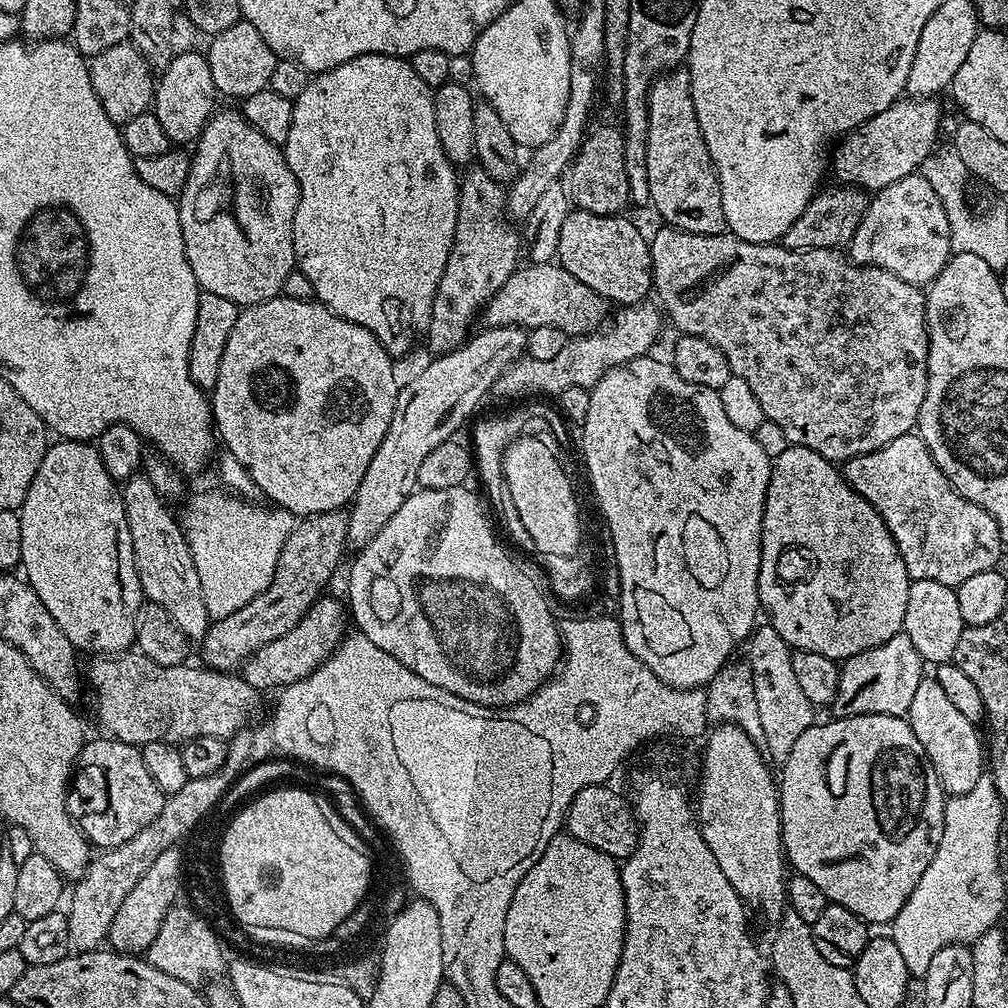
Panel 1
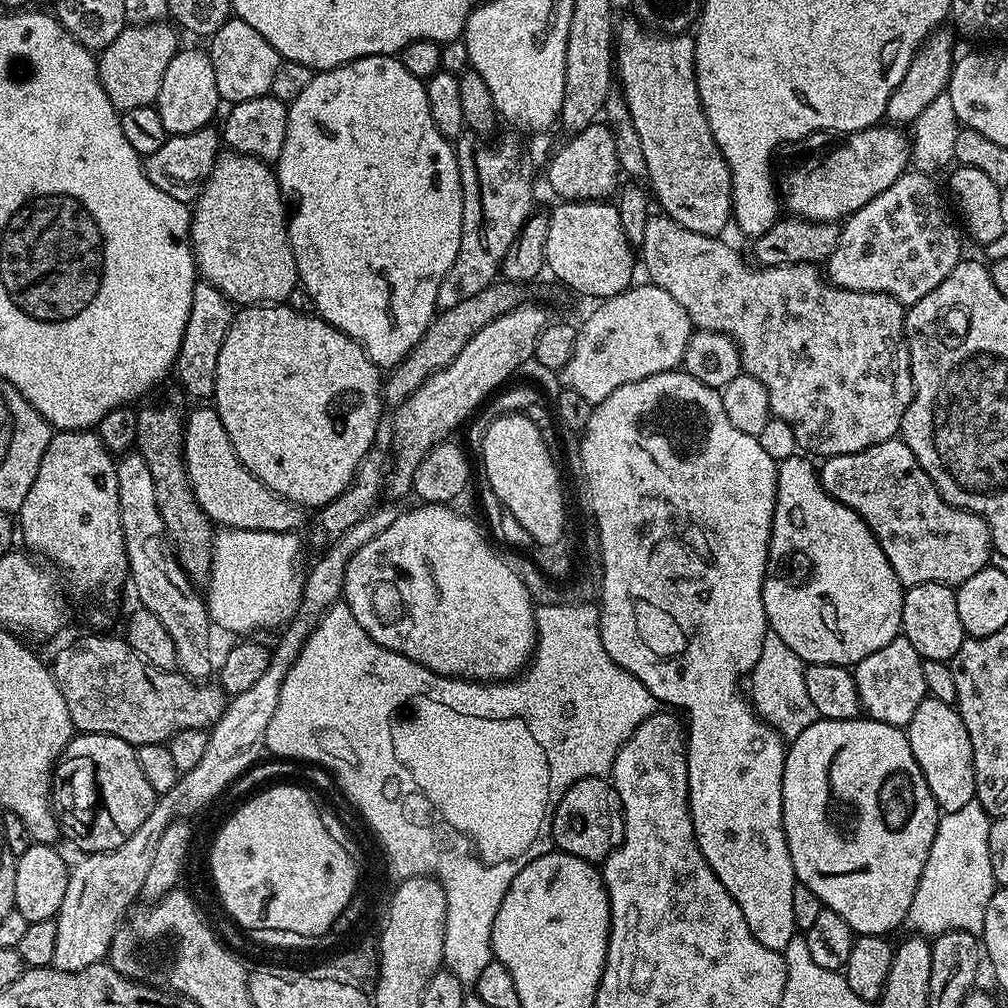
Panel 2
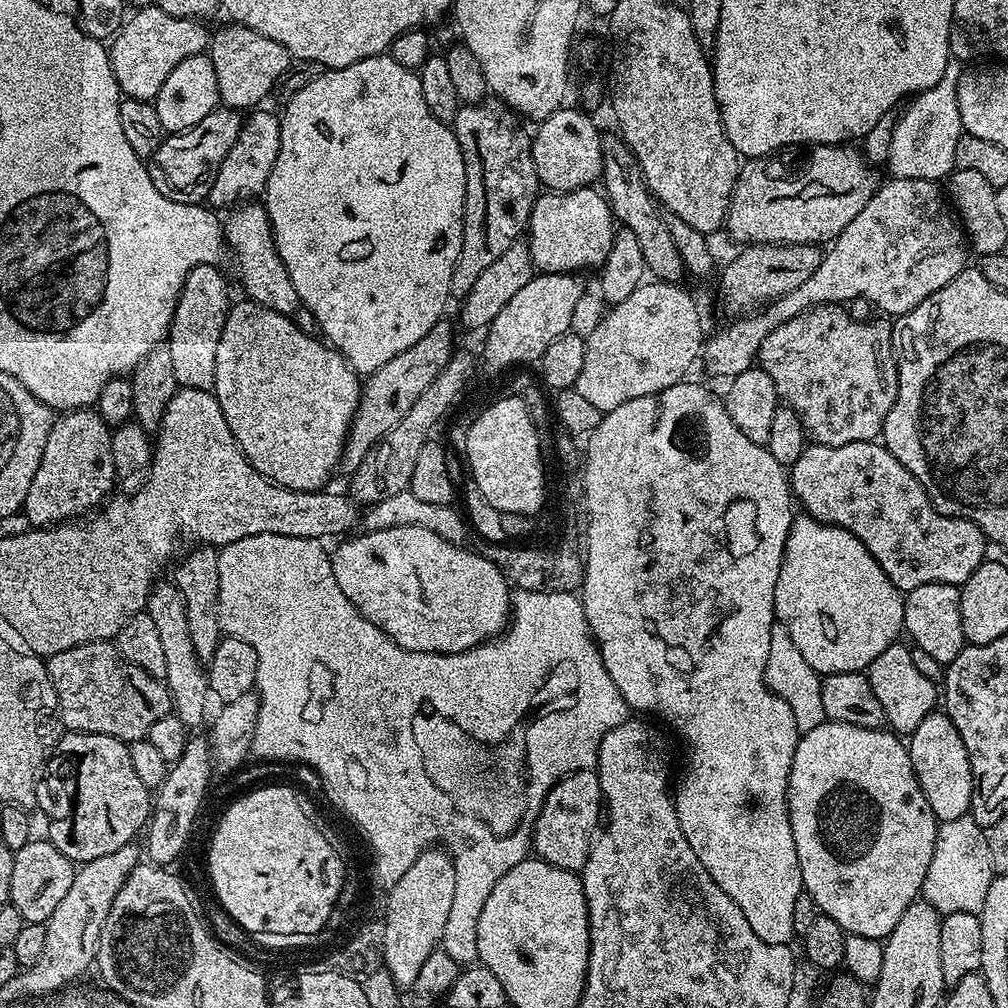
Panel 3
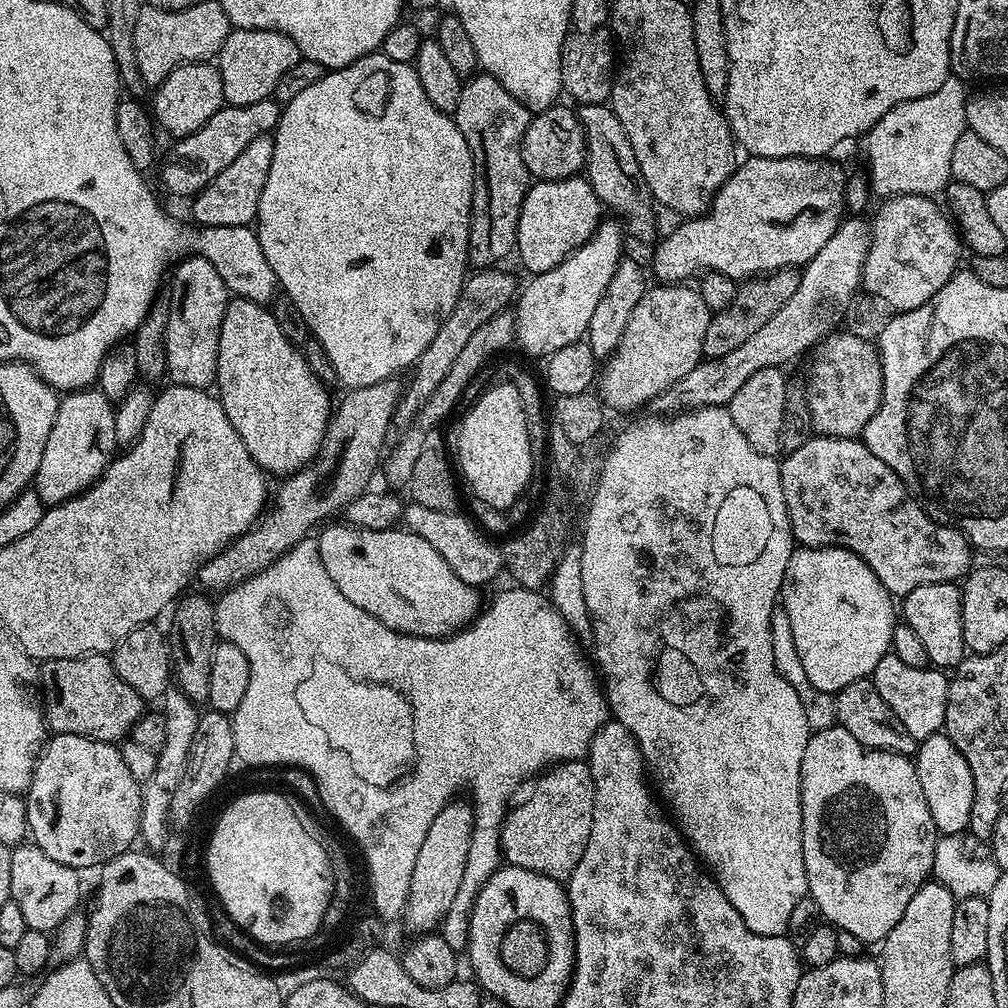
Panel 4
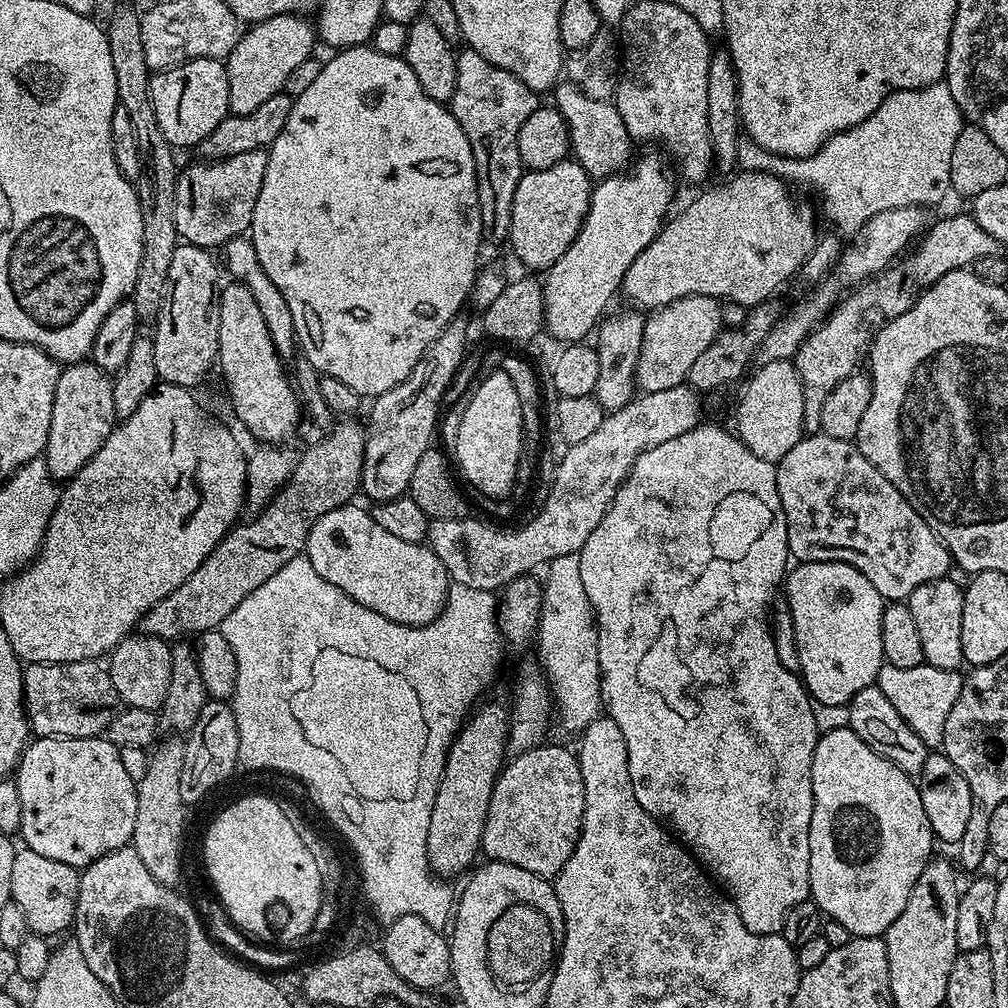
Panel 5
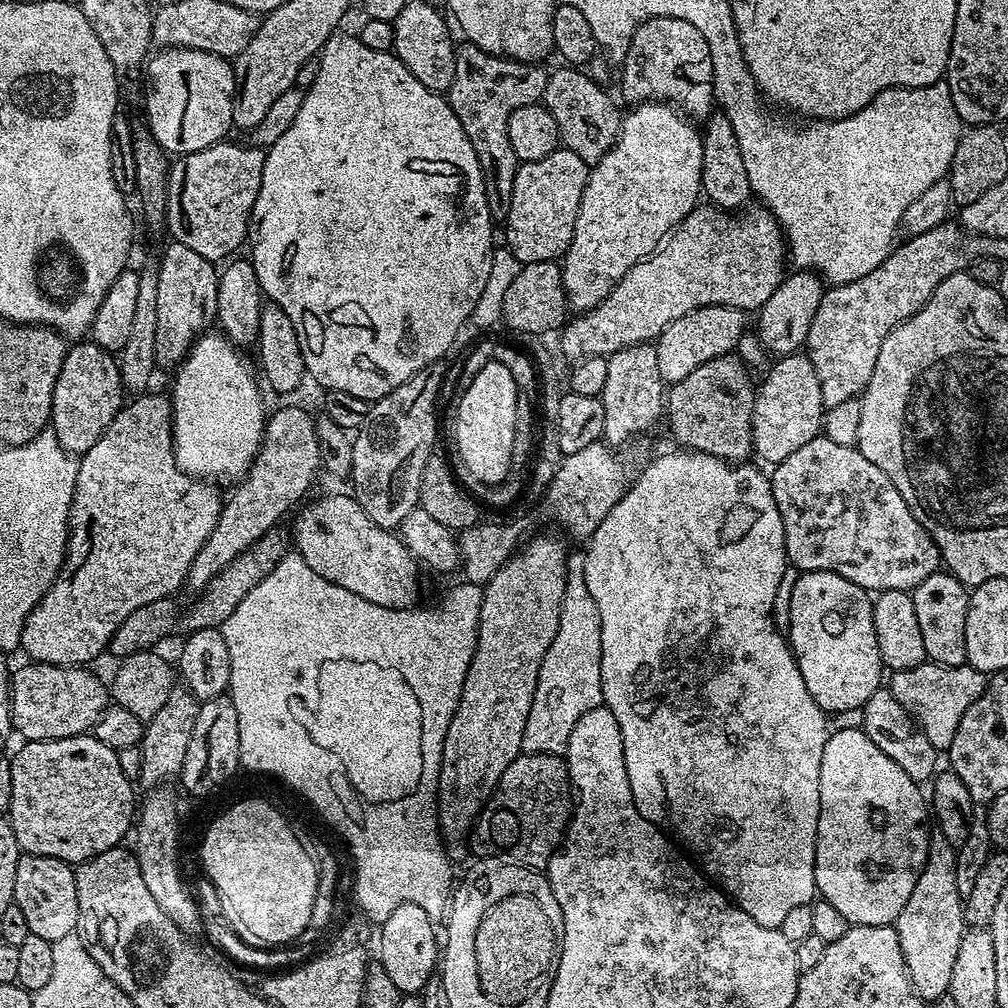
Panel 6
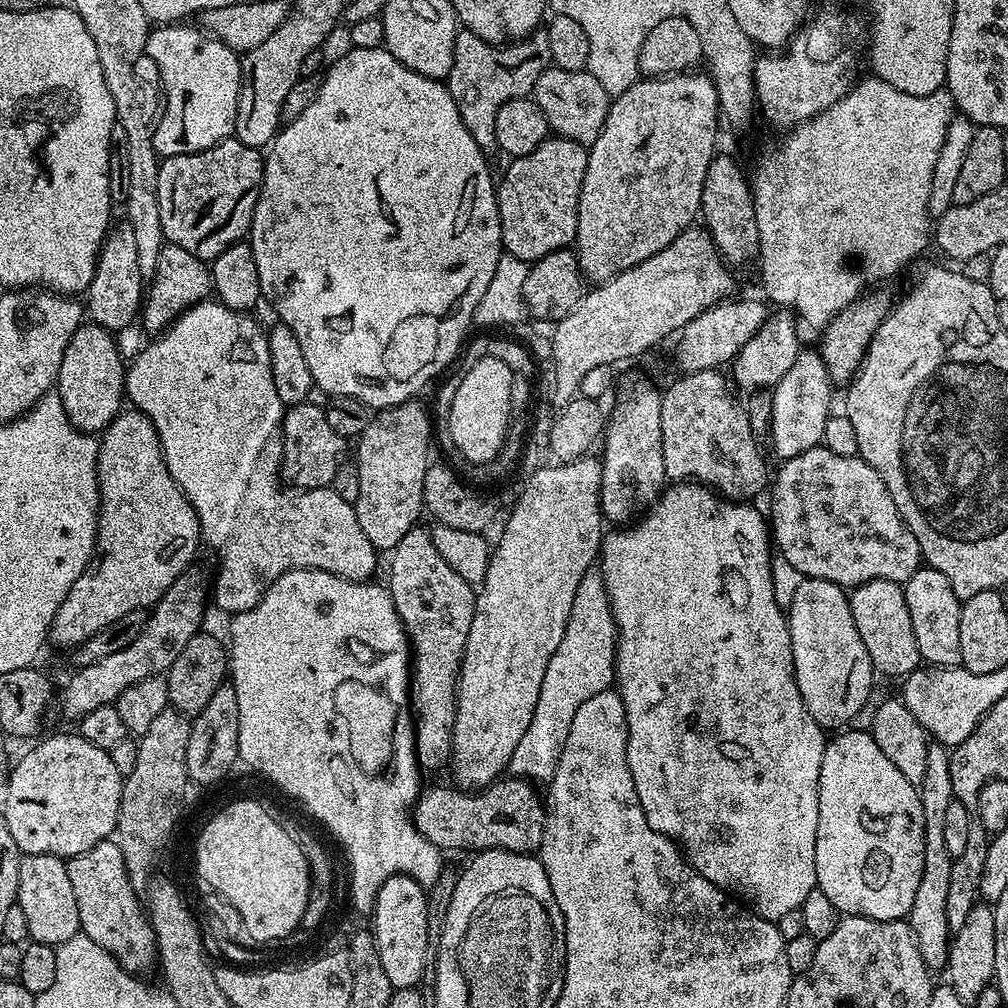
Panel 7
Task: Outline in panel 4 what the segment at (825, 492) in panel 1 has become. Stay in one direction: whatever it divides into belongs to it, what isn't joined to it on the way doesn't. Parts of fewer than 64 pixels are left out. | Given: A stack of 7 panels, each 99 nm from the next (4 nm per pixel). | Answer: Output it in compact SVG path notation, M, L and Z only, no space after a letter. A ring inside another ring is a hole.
M797 547L792 553L790 562L786 566L786 574L782 578L780 600L786 614L789 615L795 649L798 650L799 661L802 662L803 669L806 670L806 678L819 691L835 694L841 692L846 686L850 686L850 682L869 679L874 666L878 666L878 662L882 662L882 658L889 655L892 646L892 635L898 623L898 608L897 605L896 608L892 605L895 604L894 597L886 590L886 586L882 586L882 582L878 582L878 574L874 574L874 570L870 570L870 566L866 566L866 562L862 562L862 558L858 558L858 554L854 554L845 548Z

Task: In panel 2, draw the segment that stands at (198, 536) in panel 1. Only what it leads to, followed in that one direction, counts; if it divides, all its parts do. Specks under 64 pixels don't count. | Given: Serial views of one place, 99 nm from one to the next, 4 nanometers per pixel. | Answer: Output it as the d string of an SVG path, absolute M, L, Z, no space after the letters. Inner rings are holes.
M225 528L223 530L217 531L215 533L213 542L212 542L212 577L208 580L206 585L206 603L208 606L208 619L211 621L213 625L219 626L221 624L222 627L225 628L228 632L248 632L244 634L256 634L252 632L256 632L259 628L276 628L279 629L281 626L287 625L289 619L295 616L296 611L300 606L300 599L302 598L302 592L304 590L304 578L305 573L302 571L300 572L300 540L299 535L296 532L267 532L266 530L244 530L242 528Z

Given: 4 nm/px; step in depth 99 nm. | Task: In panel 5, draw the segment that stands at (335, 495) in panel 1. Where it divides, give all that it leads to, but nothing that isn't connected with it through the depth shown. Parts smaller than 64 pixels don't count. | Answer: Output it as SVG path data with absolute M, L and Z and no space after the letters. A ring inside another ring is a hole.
M239 282L225 283L220 289L218 318L218 372L220 368L224 375L232 408L245 430L260 439L257 441L268 446L279 445L283 441L280 439L290 435L302 420L302 407L289 373L284 373L285 361L276 353L274 342L270 342L252 291Z

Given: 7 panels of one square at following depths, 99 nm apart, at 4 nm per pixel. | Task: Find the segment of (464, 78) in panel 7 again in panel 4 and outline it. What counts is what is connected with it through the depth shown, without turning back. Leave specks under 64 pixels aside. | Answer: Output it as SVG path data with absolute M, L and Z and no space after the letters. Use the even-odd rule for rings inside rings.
M473 74L460 85L460 97L454 113L458 130L466 138L474 158L474 186L472 187L472 223L468 239L469 265L483 270L513 255L518 234L520 207L530 187L526 162L522 162L522 142L533 118L498 78L487 74Z

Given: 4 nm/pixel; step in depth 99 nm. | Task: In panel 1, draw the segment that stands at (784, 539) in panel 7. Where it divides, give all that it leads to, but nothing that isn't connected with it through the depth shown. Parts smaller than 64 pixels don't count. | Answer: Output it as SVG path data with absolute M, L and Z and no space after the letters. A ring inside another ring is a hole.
M915 431L907 432L902 438L894 438L882 450L874 450L870 454L862 454L858 458L843 461L842 475L844 481L886 522L898 550L902 554L902 562L906 562L909 581L933 580L942 582L942 586L957 588L966 578L974 574L993 571L999 565L1002 545L998 534L998 522L982 510L974 502L962 498L958 490L938 470L938 462L930 454L924 439Z

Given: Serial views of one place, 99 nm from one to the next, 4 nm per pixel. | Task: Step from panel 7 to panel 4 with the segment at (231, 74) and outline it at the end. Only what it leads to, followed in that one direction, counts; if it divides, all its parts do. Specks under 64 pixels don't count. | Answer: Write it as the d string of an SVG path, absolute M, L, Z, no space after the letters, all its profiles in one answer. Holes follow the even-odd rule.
M212 62L178 66L158 85L155 92L156 101L150 104L155 123L161 129L164 127L172 138L194 134L194 130L206 126L206 122L210 122L210 118L214 118L216 111L226 104L220 69Z

